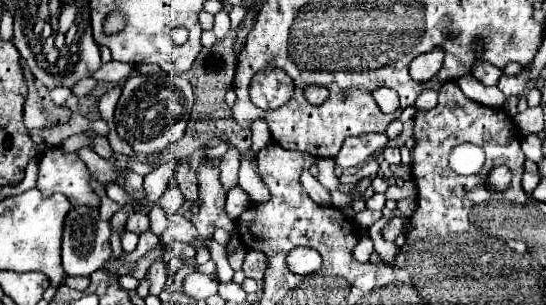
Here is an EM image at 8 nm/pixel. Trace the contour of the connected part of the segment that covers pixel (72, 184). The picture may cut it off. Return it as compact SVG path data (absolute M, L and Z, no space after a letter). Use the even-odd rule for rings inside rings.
M48 149L38 161L38 181L36 187L50 197L52 193L62 193L68 201L88 207L98 207L100 197L90 187L90 173L78 153L62 153L62 149Z

